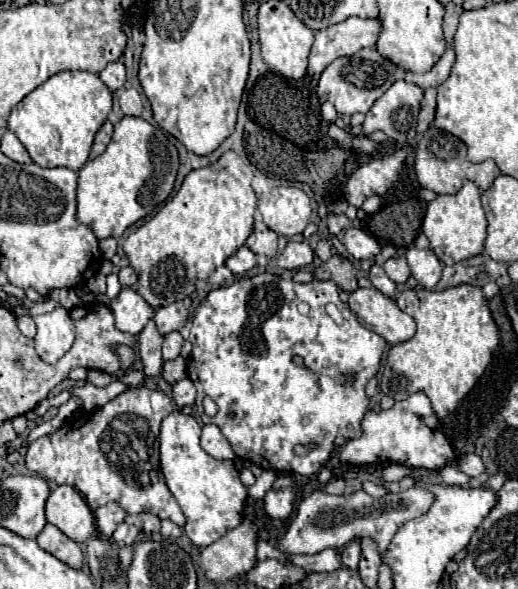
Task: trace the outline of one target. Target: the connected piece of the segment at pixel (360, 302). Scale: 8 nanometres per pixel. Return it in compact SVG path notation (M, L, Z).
M359 288L351 292L349 308L365 328L377 332L391 346L407 342L415 334L415 322L411 316L401 312L395 300L383 296L375 288Z

